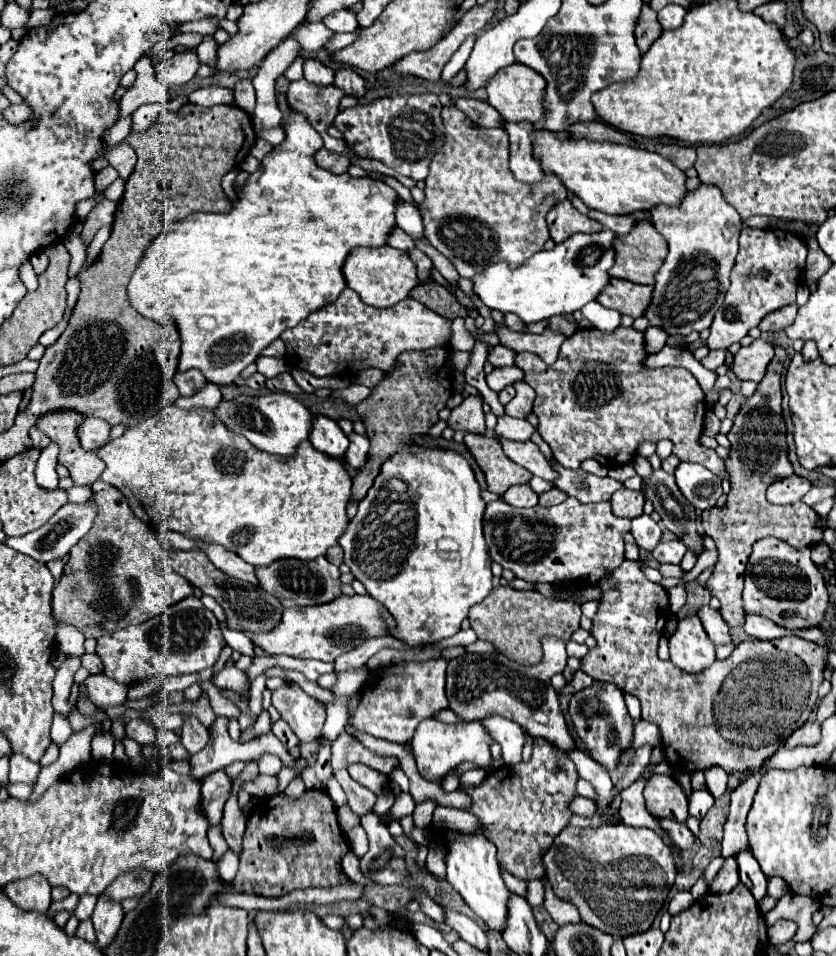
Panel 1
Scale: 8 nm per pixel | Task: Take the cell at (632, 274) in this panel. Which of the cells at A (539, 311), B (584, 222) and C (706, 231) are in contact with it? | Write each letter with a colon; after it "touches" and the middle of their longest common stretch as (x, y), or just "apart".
A: touches (615, 256)
B: apart
C: touches (667, 248)

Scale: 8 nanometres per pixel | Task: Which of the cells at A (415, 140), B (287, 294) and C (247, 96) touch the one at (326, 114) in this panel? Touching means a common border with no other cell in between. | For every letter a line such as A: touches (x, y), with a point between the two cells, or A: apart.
A: touches (377, 160)
B: touches (310, 123)
C: apart

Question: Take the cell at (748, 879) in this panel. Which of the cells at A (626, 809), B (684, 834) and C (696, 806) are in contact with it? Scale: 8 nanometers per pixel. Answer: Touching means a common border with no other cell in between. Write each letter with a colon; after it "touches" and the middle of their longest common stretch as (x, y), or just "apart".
A: apart
B: apart
C: apart

